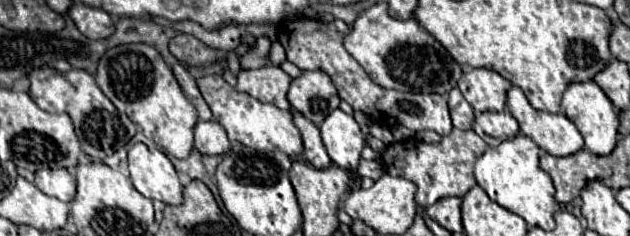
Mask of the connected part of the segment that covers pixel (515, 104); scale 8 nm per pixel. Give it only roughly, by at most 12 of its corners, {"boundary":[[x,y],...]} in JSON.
{"boundary":[[518,86],[508,90],[520,130],[552,156],[584,148],[564,114],[532,108]]}

